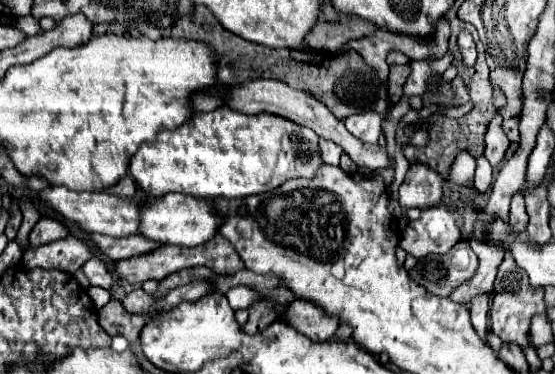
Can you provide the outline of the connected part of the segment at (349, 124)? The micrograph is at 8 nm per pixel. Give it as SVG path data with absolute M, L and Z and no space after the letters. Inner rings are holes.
M374 111L360 113L358 117L348 117L344 123L346 123L346 129L360 141L378 143L378 137L382 131L382 119Z

